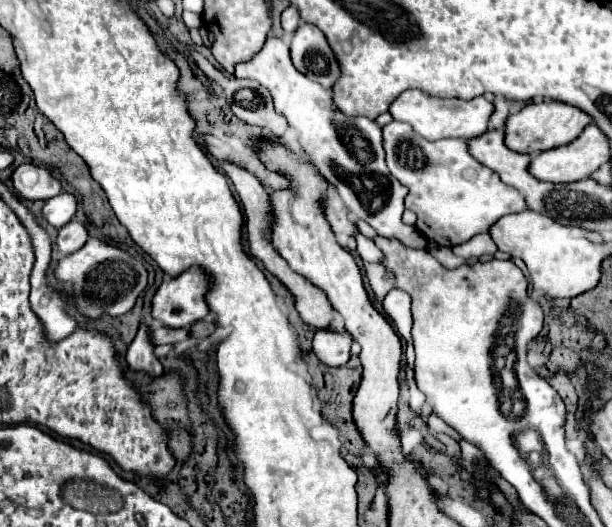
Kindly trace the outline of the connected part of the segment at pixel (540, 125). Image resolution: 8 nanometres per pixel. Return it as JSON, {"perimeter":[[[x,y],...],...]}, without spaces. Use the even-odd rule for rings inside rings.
{"perimeter":[[[562,102],[528,104],[518,114],[508,116],[504,142],[514,152],[536,154],[536,152],[550,150],[550,148],[556,148],[556,146],[572,142],[574,138],[578,138],[578,134],[582,134],[582,130],[590,122],[592,122],[592,118],[588,114],[584,114],[580,108],[576,108],[576,106],[568,106],[568,104],[562,104]]]}

